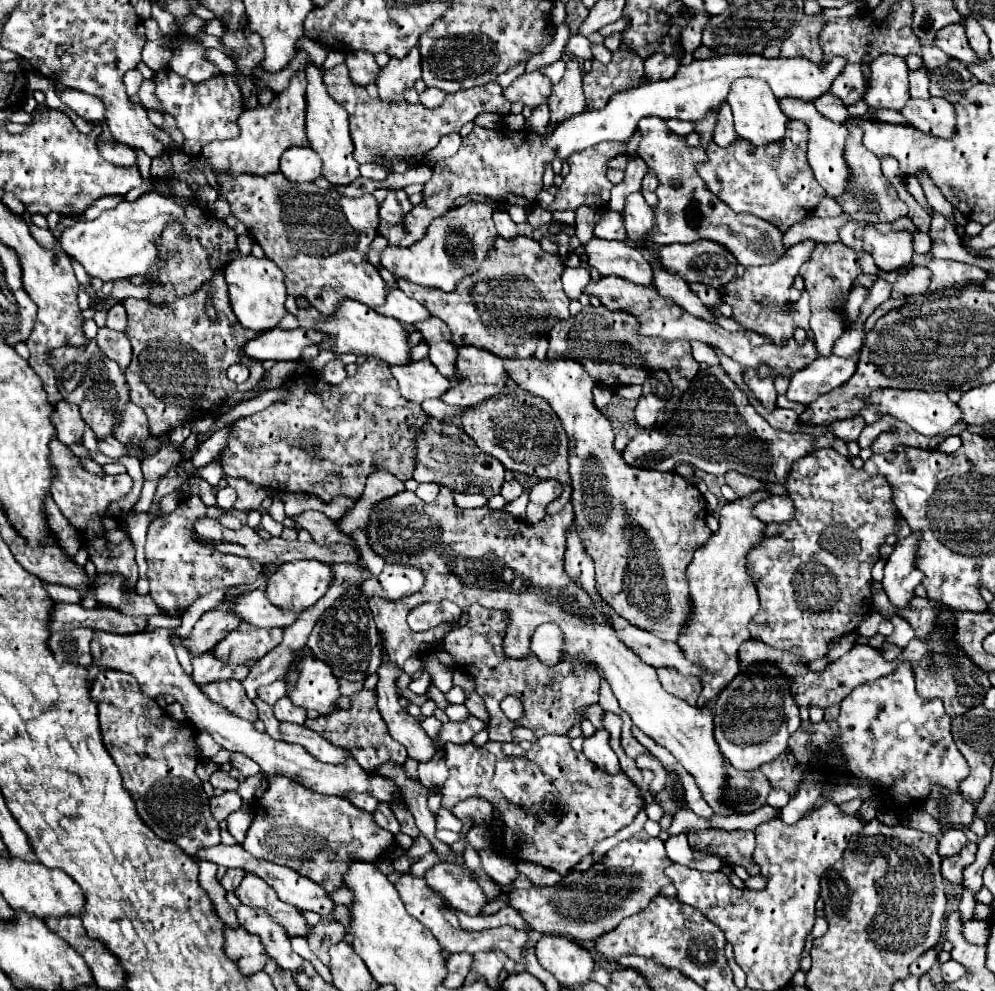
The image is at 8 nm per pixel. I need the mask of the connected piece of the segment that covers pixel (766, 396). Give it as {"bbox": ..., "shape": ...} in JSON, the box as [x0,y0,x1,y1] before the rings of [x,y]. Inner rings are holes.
{"bbox":[745,366,777,410],"shape":[[[761,366],[755,372],[747,372],[745,374],[745,384],[753,392],[753,396],[763,406],[767,406],[767,410],[773,410],[775,408],[775,402],[777,402],[777,392],[773,388],[773,378],[771,376],[765,376],[765,374],[767,374],[767,366]]]}

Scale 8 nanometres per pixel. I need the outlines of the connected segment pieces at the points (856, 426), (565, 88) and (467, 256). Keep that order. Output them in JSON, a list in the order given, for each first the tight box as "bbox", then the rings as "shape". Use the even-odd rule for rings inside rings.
[{"bbox":[831,416,865,442],"shape":[[[857,416],[857,418],[845,418],[843,422],[833,422],[831,424],[833,434],[837,438],[841,438],[843,442],[857,440],[859,434],[861,434],[861,430],[863,430],[863,426],[865,426],[865,420],[861,416]]]},{"bbox":[549,60,585,126],"shape":[[[567,60],[563,78],[551,88],[549,108],[551,108],[551,124],[559,126],[559,122],[583,112],[585,96],[581,88],[581,66],[577,60]]]},{"bbox":[381,202,497,290],"shape":[[[481,202],[451,208],[447,214],[435,218],[429,224],[425,236],[409,248],[387,246],[381,254],[381,266],[385,266],[391,274],[401,276],[413,284],[453,290],[465,274],[473,274],[487,258],[487,252],[493,246],[493,238],[497,236],[491,214],[493,208]]]}]

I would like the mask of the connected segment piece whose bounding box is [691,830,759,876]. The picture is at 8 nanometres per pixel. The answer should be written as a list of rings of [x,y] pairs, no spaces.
[[[701,830],[691,832],[691,846],[699,846],[699,852],[709,852],[721,860],[729,860],[735,866],[743,866],[751,876],[759,874],[759,866],[753,862],[755,832],[745,830]]]

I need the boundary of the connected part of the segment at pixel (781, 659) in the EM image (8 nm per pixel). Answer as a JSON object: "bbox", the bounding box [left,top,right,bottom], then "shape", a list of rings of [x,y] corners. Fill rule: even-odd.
{"bbox":[739,638,929,708],"shape":[[[913,638],[913,640],[909,642],[909,646],[903,650],[903,654],[901,654],[895,662],[885,662],[885,660],[881,658],[879,650],[877,650],[877,648],[871,648],[869,644],[855,644],[845,656],[841,656],[837,662],[829,664],[829,666],[825,668],[825,672],[815,674],[815,672],[811,672],[811,670],[807,668],[807,664],[799,662],[799,658],[797,658],[795,654],[775,650],[775,648],[763,644],[763,642],[757,642],[757,640],[747,640],[747,642],[739,648],[739,666],[741,666],[741,670],[745,670],[747,666],[751,666],[751,664],[755,664],[755,662],[775,662],[775,664],[779,664],[781,670],[785,670],[789,676],[793,676],[793,696],[795,696],[795,700],[797,700],[799,706],[811,706],[811,704],[815,704],[815,706],[827,708],[827,706],[833,706],[833,704],[841,704],[843,698],[845,698],[853,688],[857,688],[859,684],[871,682],[871,680],[877,680],[877,678],[881,678],[881,676],[891,674],[891,672],[897,668],[897,664],[901,664],[901,662],[905,662],[905,660],[909,660],[909,662],[915,664],[915,662],[919,662],[923,656],[929,656],[929,652],[927,652],[927,642],[917,640],[917,638]]]}

